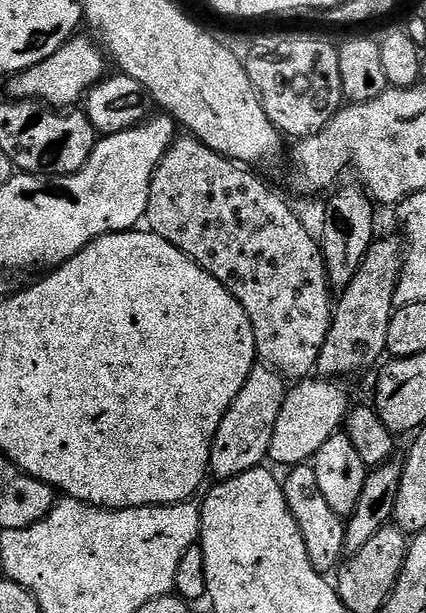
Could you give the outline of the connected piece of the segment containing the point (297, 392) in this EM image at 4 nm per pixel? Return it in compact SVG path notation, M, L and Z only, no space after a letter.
M309 377L299 380L285 392L268 450L271 464L301 466L315 458L329 437L339 432L352 408L348 391L340 383L343 382L328 377Z

